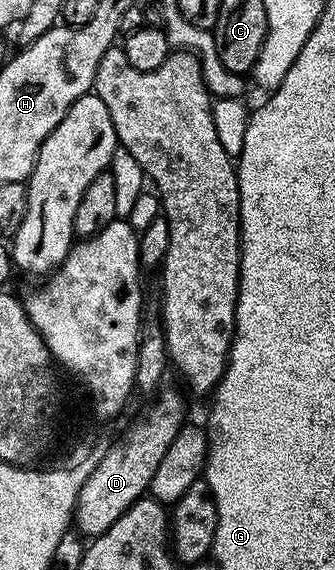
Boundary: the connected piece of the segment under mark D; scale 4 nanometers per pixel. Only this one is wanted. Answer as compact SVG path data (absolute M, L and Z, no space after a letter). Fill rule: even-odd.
M163 387L147 404L150 405L146 413L123 434L119 444L111 443L104 458L100 458L100 466L88 474L88 482L84 482L80 490L73 523L83 537L104 534L104 530L124 514L124 510L147 495L152 474L156 474L156 466L160 466L160 458L164 458L168 446L172 446L172 438L176 438L178 431L187 423L186 404L174 388Z

